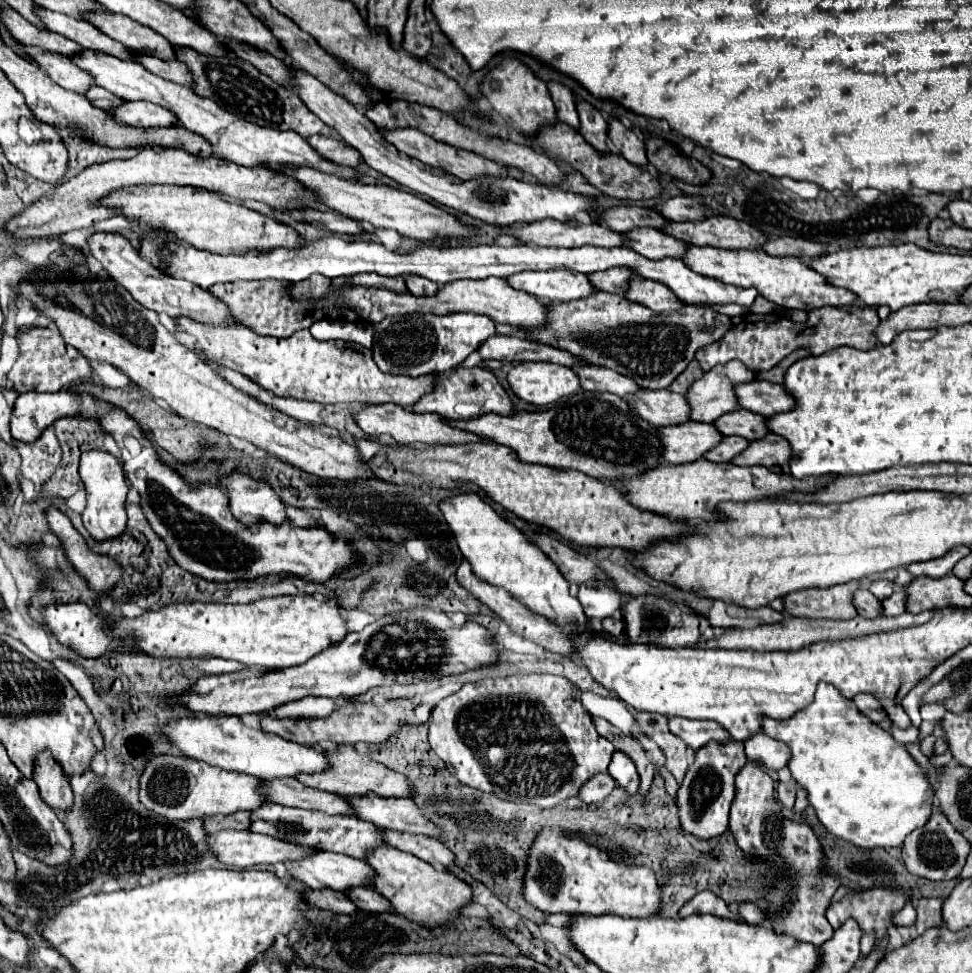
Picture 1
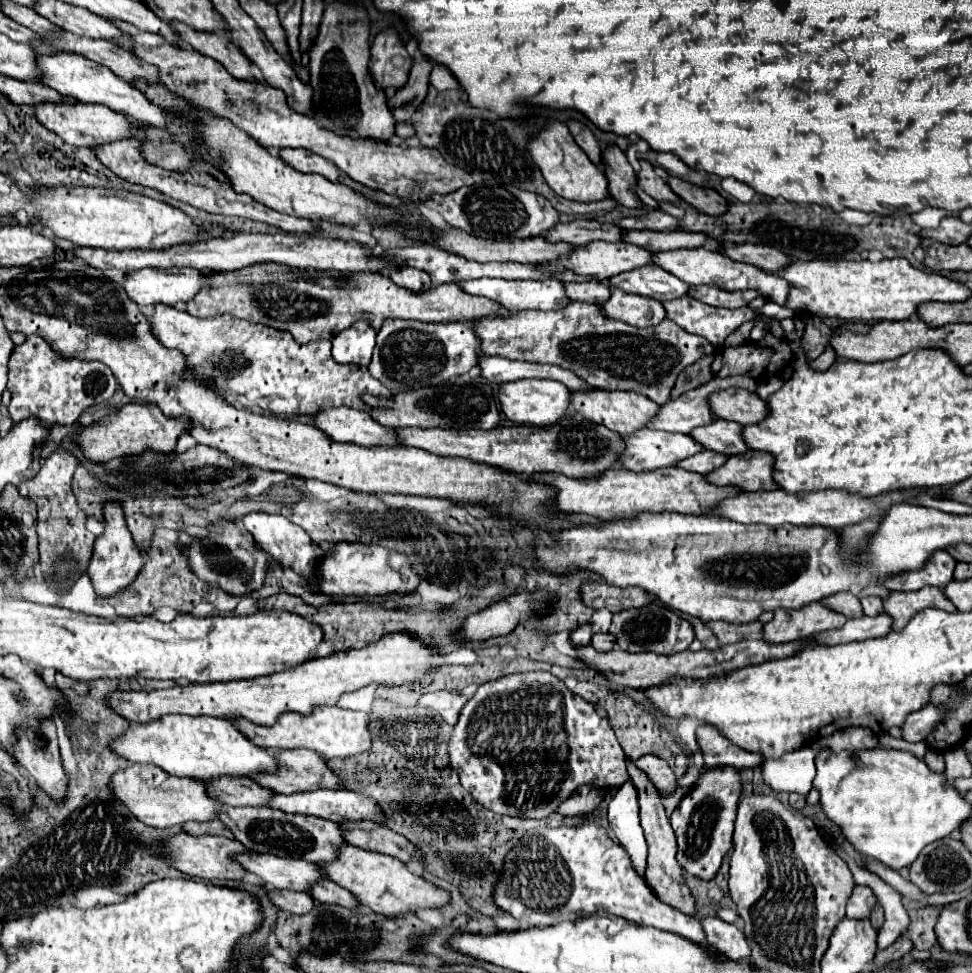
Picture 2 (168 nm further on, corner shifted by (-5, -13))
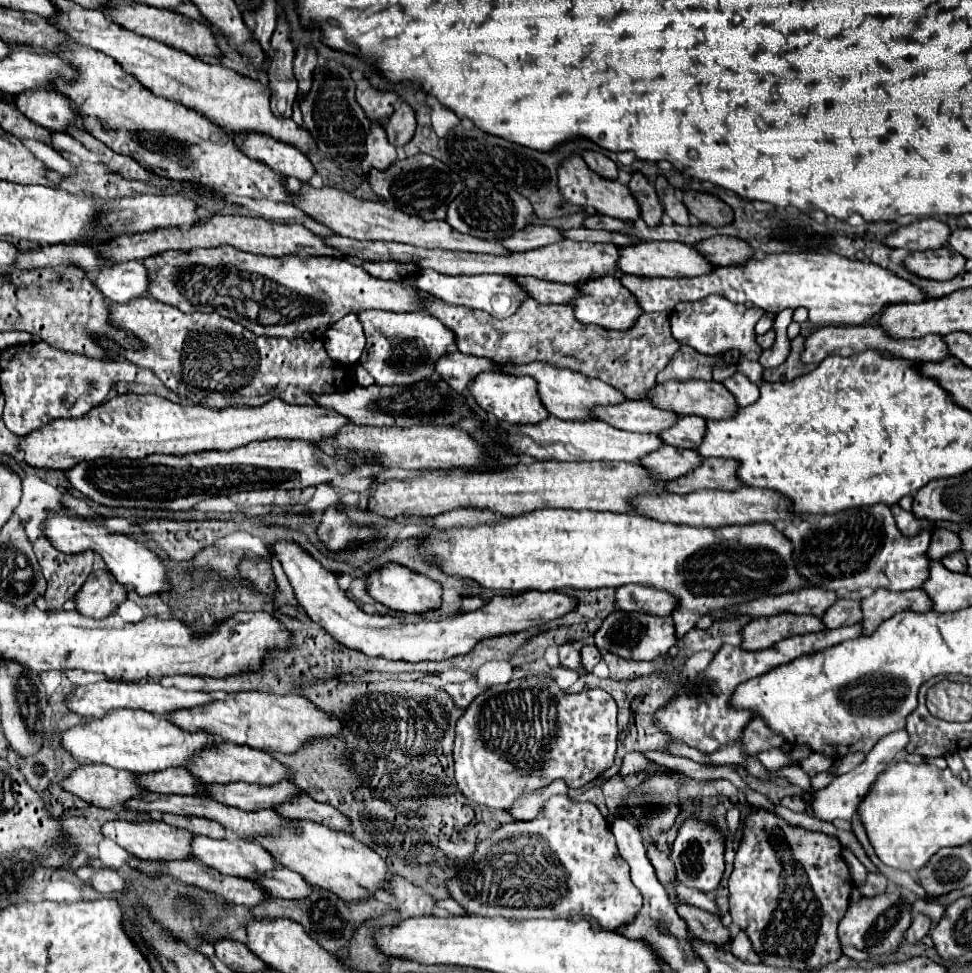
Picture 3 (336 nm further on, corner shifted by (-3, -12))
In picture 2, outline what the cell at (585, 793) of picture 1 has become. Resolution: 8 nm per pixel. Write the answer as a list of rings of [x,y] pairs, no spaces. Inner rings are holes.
[[[580,786],[568,796],[568,800],[564,800],[558,806],[558,812],[564,816],[576,816],[576,814],[590,812],[604,800],[604,796],[606,796],[604,790],[598,790],[598,788],[592,790],[592,786]]]

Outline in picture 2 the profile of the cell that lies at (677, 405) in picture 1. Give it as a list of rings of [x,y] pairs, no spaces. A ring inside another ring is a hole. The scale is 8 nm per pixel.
[[[598,388],[598,390],[588,390],[588,392],[574,390],[570,394],[570,408],[594,424],[602,424],[602,426],[606,426],[618,434],[628,434],[628,430],[646,428],[644,422],[648,422],[648,418],[652,418],[652,414],[656,414],[656,410],[660,406],[656,406],[652,400],[648,400],[636,392],[626,392],[626,390],[610,392],[610,390]]]

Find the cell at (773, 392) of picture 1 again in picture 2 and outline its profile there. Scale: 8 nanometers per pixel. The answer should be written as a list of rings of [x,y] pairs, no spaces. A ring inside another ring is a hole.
[[[726,388],[710,394],[708,406],[716,418],[732,420],[742,426],[760,422],[768,414],[768,406],[758,398],[758,394],[740,388]]]

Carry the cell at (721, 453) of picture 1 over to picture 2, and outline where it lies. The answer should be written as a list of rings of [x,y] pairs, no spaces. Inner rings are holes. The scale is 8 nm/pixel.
[[[700,450],[690,458],[684,458],[682,462],[678,462],[678,468],[684,468],[688,472],[698,472],[698,474],[708,474],[712,472],[716,466],[722,466],[726,462],[728,456],[724,454],[712,454],[712,450]]]

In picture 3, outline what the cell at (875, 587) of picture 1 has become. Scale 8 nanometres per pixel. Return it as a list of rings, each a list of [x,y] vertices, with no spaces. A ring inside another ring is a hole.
[[[840,599],[826,611],[822,621],[828,629],[854,625],[854,623],[862,621],[862,605],[860,605],[860,601],[854,601],[854,599]]]

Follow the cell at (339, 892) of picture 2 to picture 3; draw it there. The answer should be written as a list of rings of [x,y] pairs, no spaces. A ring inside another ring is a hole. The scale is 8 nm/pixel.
[[[282,867],[276,869],[272,873],[266,873],[264,877],[258,879],[258,883],[272,893],[274,897],[280,899],[298,899],[298,897],[308,897],[314,891],[314,885],[302,881],[302,877],[298,877],[298,873]]]

